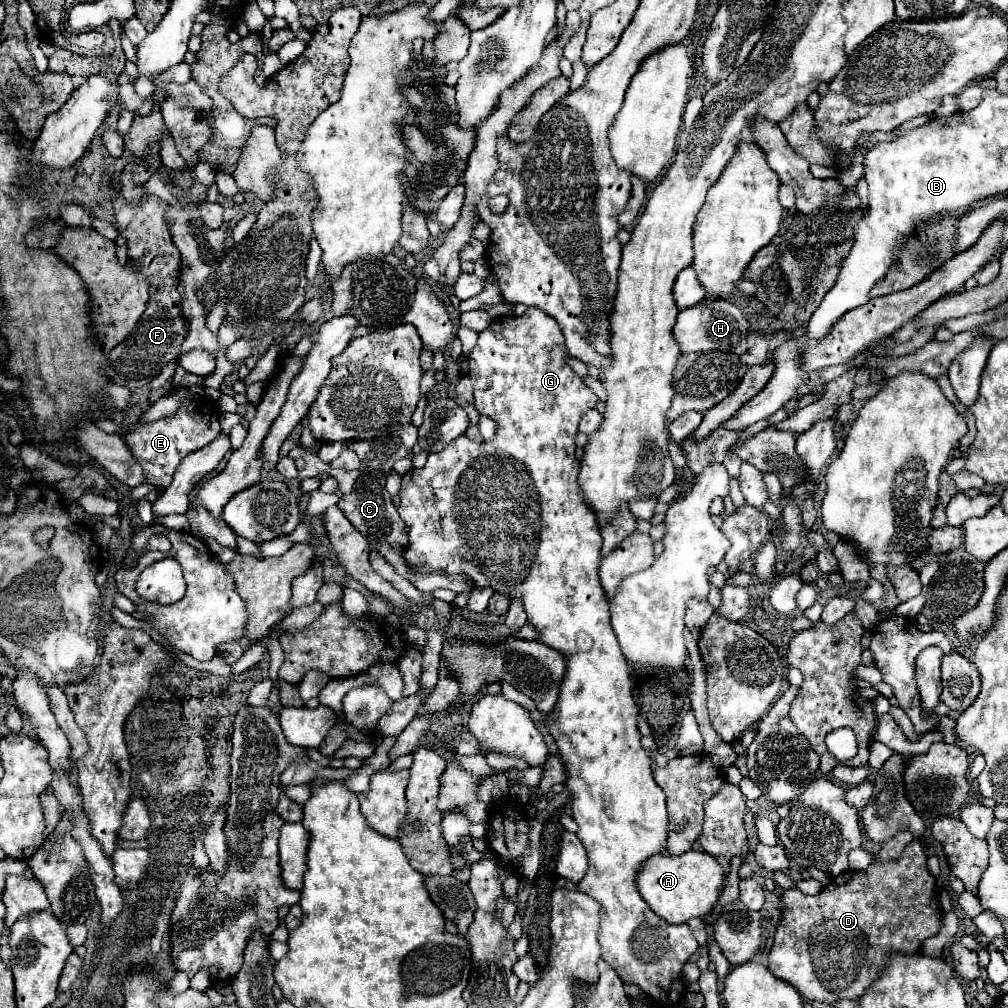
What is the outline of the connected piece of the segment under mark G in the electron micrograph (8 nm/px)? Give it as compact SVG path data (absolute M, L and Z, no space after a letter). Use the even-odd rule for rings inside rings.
M527 307L527 311L521 317L497 317L493 319L493 323L479 333L477 345L473 347L471 355L469 355L469 377L473 379L473 389L475 389L475 409L481 415L491 417L497 423L497 431L495 437L489 443L475 443L469 437L457 437L455 441L451 441L441 453L431 453L427 457L427 463L423 469L411 469L407 475L403 475L401 481L401 491L399 491L399 515L405 521L405 525L409 527L409 545L401 549L401 557L405 559L405 563L411 567L411 571L415 573L447 573L447 575L467 575L477 587L491 587L493 591L499 591L507 597L517 597L523 601L525 613L529 617L529 621L539 629L541 633L541 641L553 649L557 649L559 653L565 653L567 657L567 673L563 679L563 689L559 693L559 701L555 705L555 709L549 713L549 733L555 737L555 743L559 745L559 753L565 761L565 769L567 769L567 789L573 793L573 801L571 801L571 811L573 811L573 819L579 825L577 837L581 839L583 847L587 849L587 857L589 857L589 869L583 877L583 881L579 881L577 889L587 893L589 897L593 897L595 901L599 901L603 905L603 923L599 929L599 943L601 943L601 951L603 951L603 959L619 973L619 977L625 983L637 985L645 995L649 995L655 1003L659 1005L671 1005L677 1003L681 999L682 993L685 991L685 982L682 978L683 963L695 953L695 949L699 947L689 925L671 925L667 921L663 921L661 917L657 917L649 905L643 901L643 897L639 895L637 889L637 873L641 869L641 865L657 855L657 853L665 853L667 847L667 809L665 809L665 793L663 789L659 789L659 785L655 785L653 779L653 771L651 771L651 757L649 753L641 747L639 739L639 731L637 731L637 705L633 701L633 693L631 693L631 679L629 679L629 665L627 659L623 657L617 637L611 629L609 623L609 605L607 605L607 597L603 593L603 587L599 585L599 577L597 577L597 569L601 563L601 533L599 533L599 525L595 525L595 517L591 517L591 509L587 509L587 505L583 505L583 491L577 485L577 473L579 473L579 459L575 457L575 441L571 437L571 429L579 427L581 417L595 409L597 405L597 395L583 383L583 379L579 375L575 375L575 371L567 365L567 349L565 349L565 339L563 333L557 325L555 319L551 319L547 313L543 313L541 309L535 307Z

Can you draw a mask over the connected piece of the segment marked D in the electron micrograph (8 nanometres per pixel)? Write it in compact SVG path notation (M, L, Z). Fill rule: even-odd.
M917 839L909 843L895 861L869 865L863 871L841 873L839 877L833 877L817 895L805 895L799 889L787 889L781 901L783 909L779 913L779 925L769 951L767 969L777 979L793 985L807 1003L819 1001L825 1005L833 1005L843 999L859 999L867 987L881 977L885 969L885 957L893 953L919 953L921 943L939 933L943 915L941 907L937 905L935 879L927 869L927 857Z

